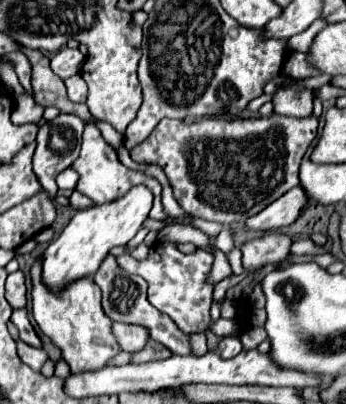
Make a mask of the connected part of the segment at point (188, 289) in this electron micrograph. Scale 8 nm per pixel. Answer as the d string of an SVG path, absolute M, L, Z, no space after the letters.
M157 242L151 246L147 260L139 262L131 254L121 254L119 266L131 274L139 274L149 284L149 302L163 314L167 314L183 332L207 332L211 326L211 304L213 304L213 284L207 282L211 272L213 254L197 250L193 254L181 254L173 242Z

